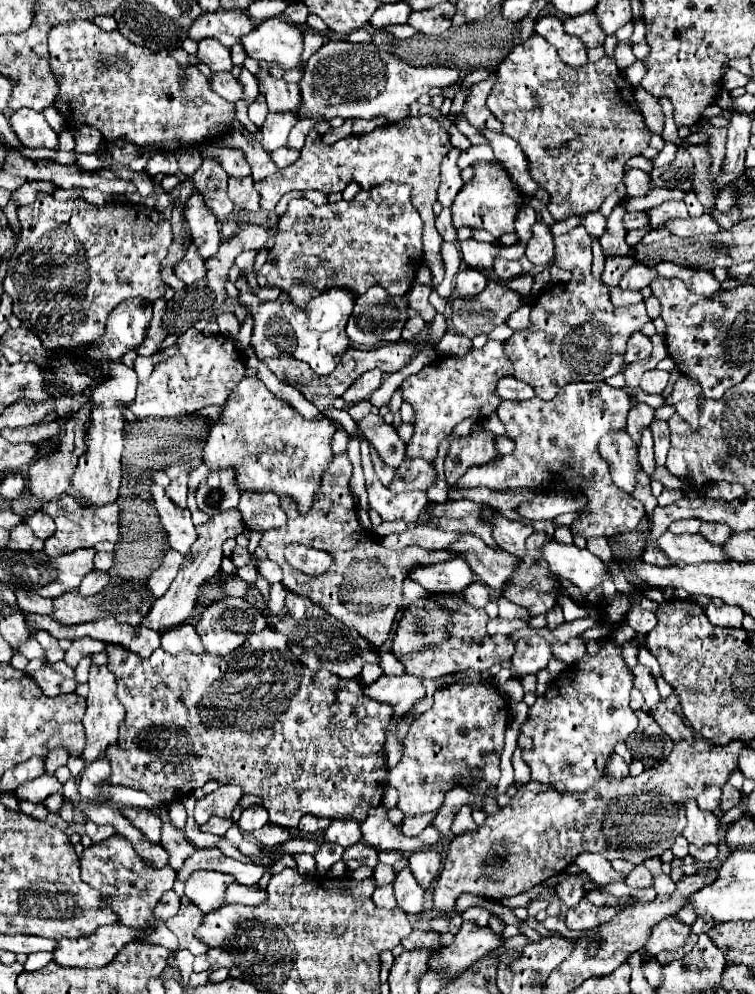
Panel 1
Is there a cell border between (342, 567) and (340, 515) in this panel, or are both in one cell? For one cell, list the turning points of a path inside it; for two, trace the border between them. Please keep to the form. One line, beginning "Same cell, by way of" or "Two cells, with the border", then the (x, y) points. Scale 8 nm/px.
Same cell, by way of (327, 535)

